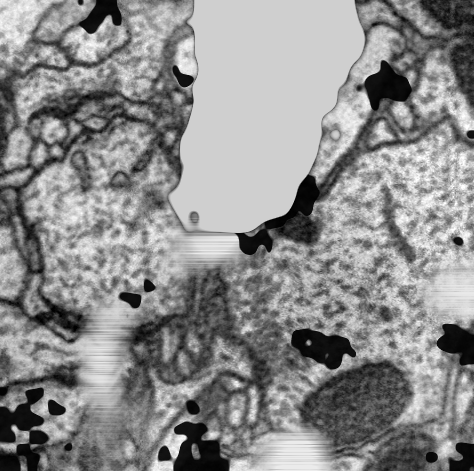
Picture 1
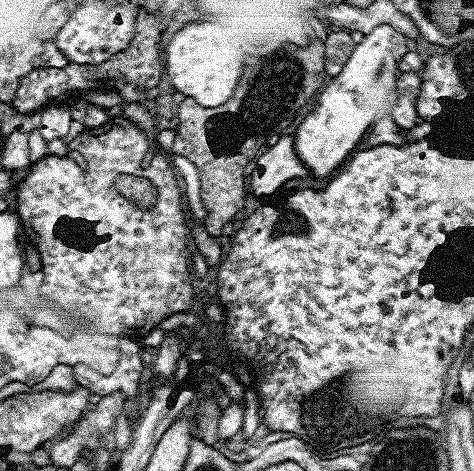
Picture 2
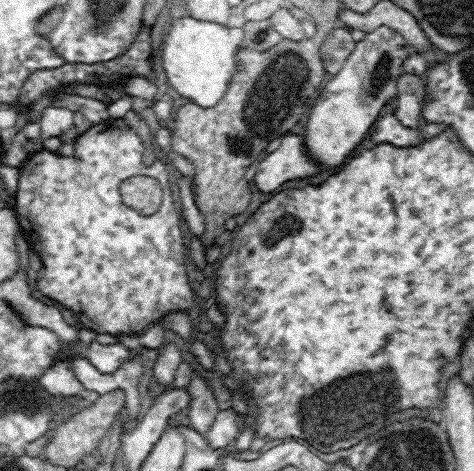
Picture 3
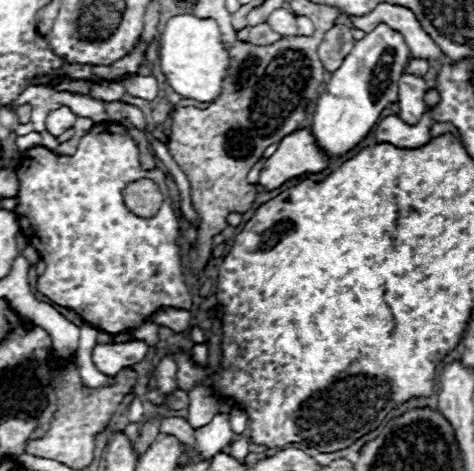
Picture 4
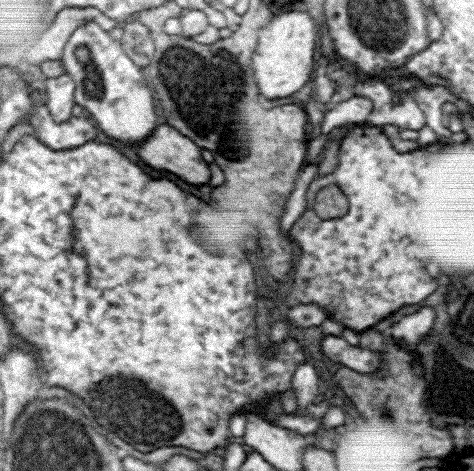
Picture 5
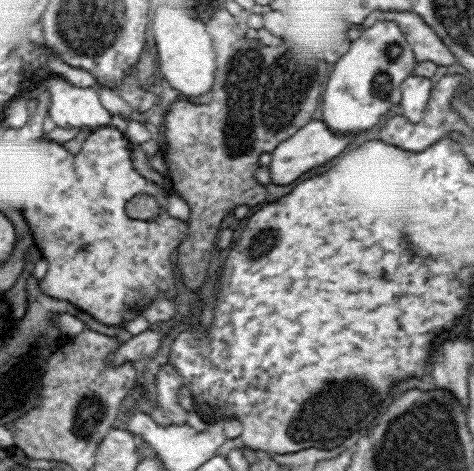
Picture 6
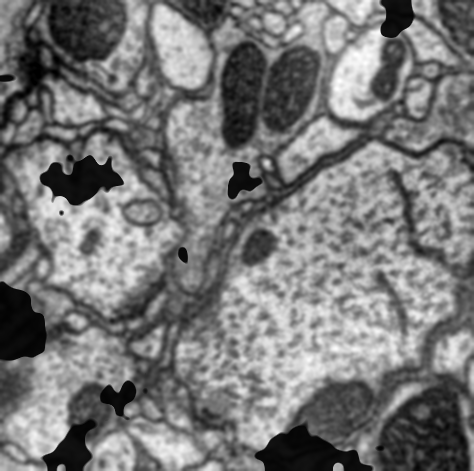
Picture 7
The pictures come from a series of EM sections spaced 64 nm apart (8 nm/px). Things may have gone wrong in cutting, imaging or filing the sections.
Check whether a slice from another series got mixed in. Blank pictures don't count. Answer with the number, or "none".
none

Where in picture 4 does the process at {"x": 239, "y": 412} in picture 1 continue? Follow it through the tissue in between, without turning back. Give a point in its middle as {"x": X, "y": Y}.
{"x": 210, "y": 440}

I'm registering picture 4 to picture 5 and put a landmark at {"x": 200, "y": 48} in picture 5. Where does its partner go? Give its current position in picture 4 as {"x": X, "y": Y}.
{"x": 273, "y": 48}

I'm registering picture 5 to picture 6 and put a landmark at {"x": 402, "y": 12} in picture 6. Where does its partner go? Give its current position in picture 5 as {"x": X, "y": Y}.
{"x": 71, "y": 12}

